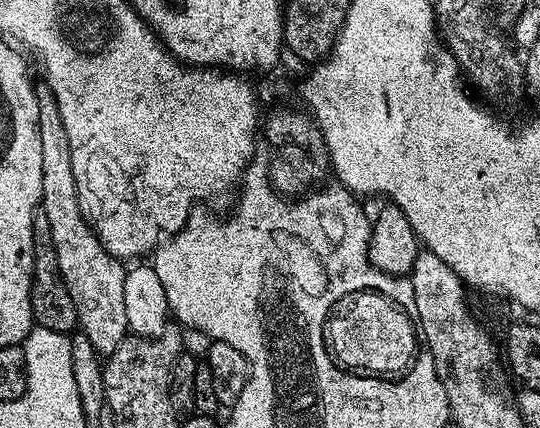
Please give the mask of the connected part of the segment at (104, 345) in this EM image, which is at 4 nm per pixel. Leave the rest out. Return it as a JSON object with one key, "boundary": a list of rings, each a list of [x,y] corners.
{"boundary":[[[48,93],[38,94],[37,100],[39,137],[43,141],[43,189],[40,206],[51,225],[51,237],[55,253],[59,257],[59,269],[63,273],[67,293],[71,293],[71,301],[75,301],[80,334],[91,341],[98,356],[108,357],[115,353],[115,349],[119,349],[129,331],[123,301],[123,283],[127,271],[122,260],[105,252],[105,247],[97,240],[89,224],[85,222],[85,216],[81,214],[77,204],[75,173],[71,169],[71,153],[56,101]]]}

